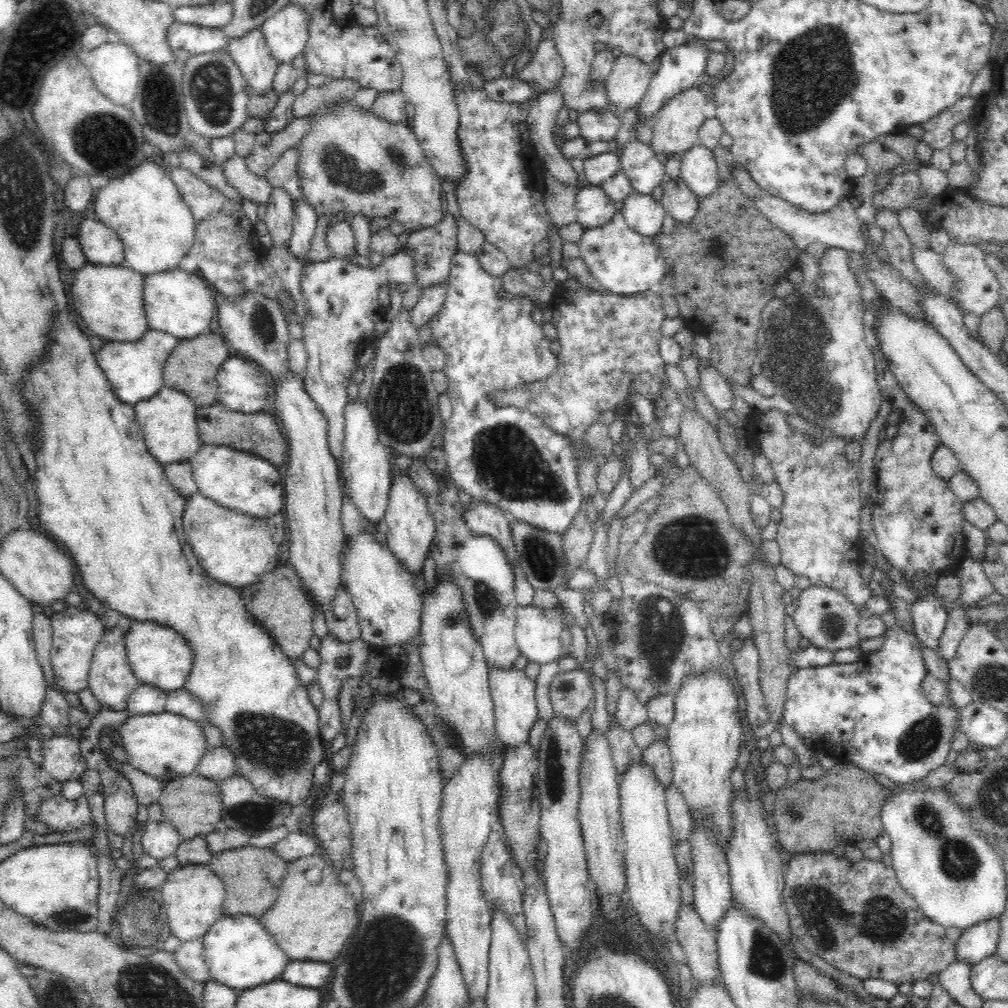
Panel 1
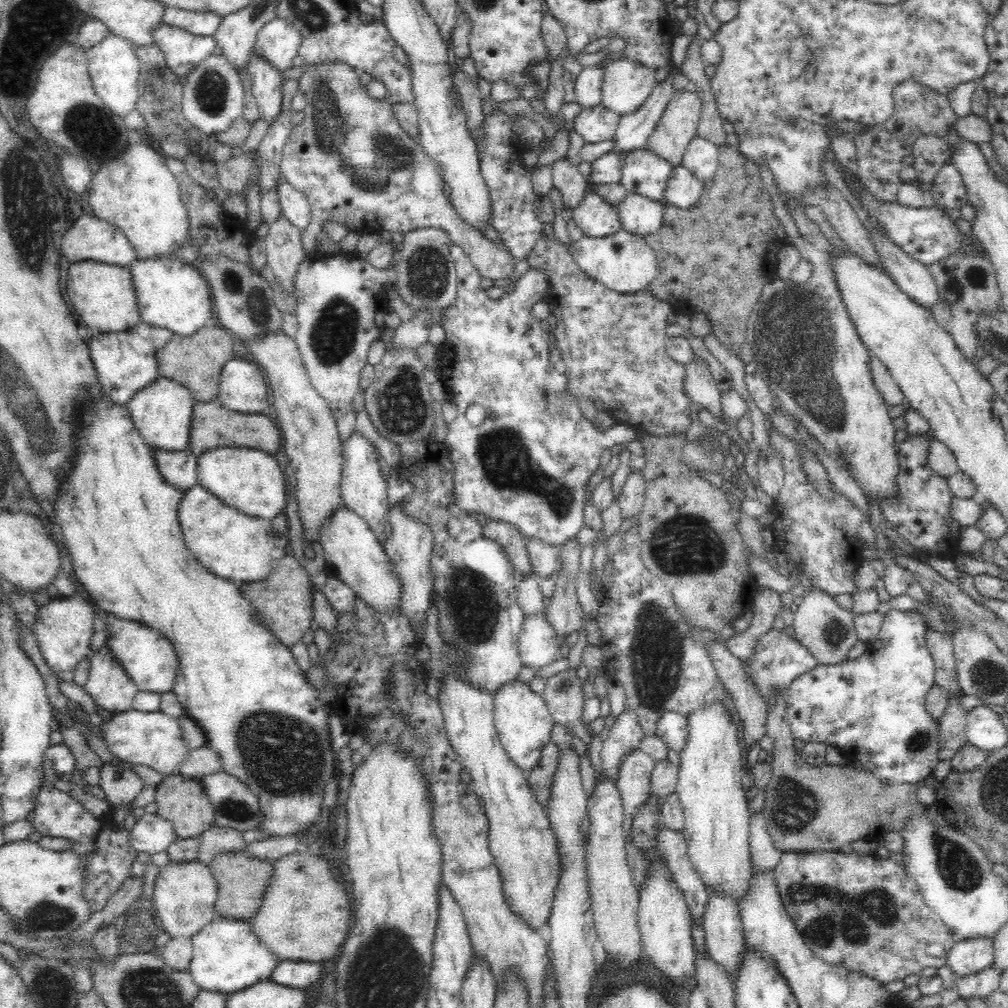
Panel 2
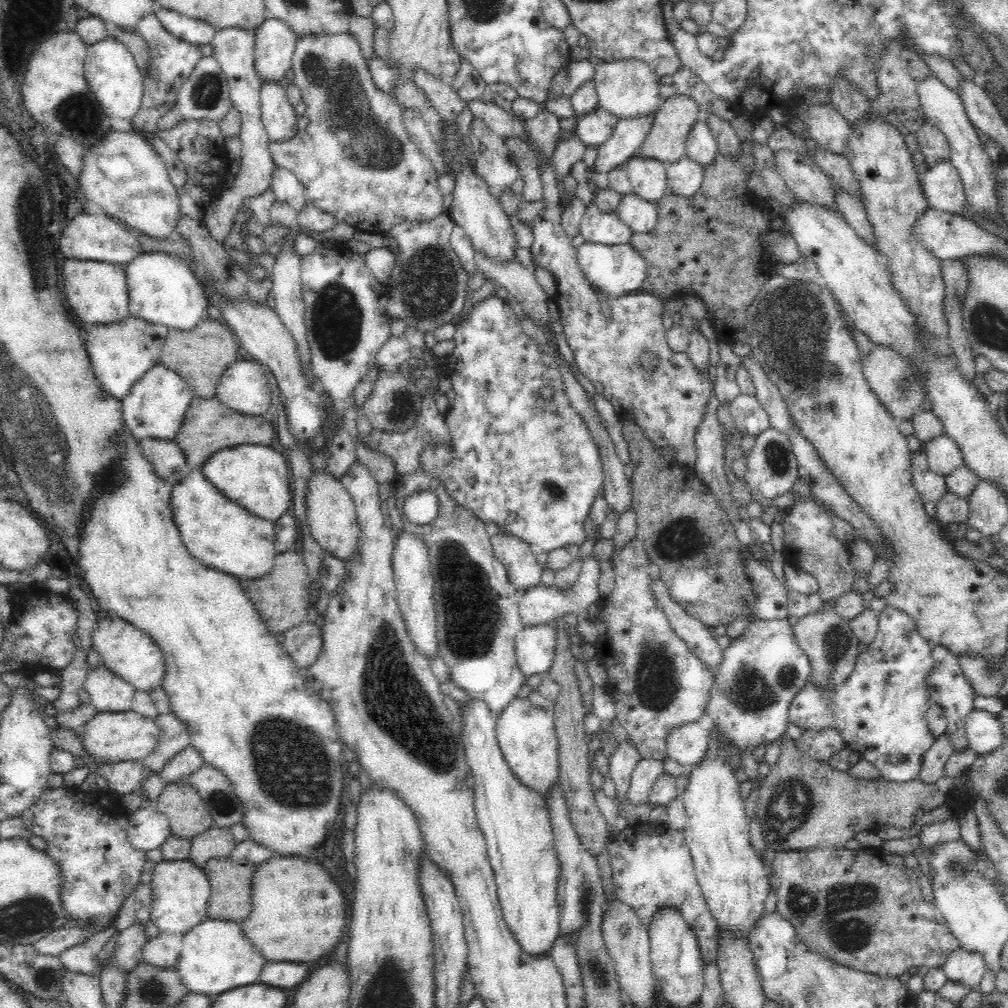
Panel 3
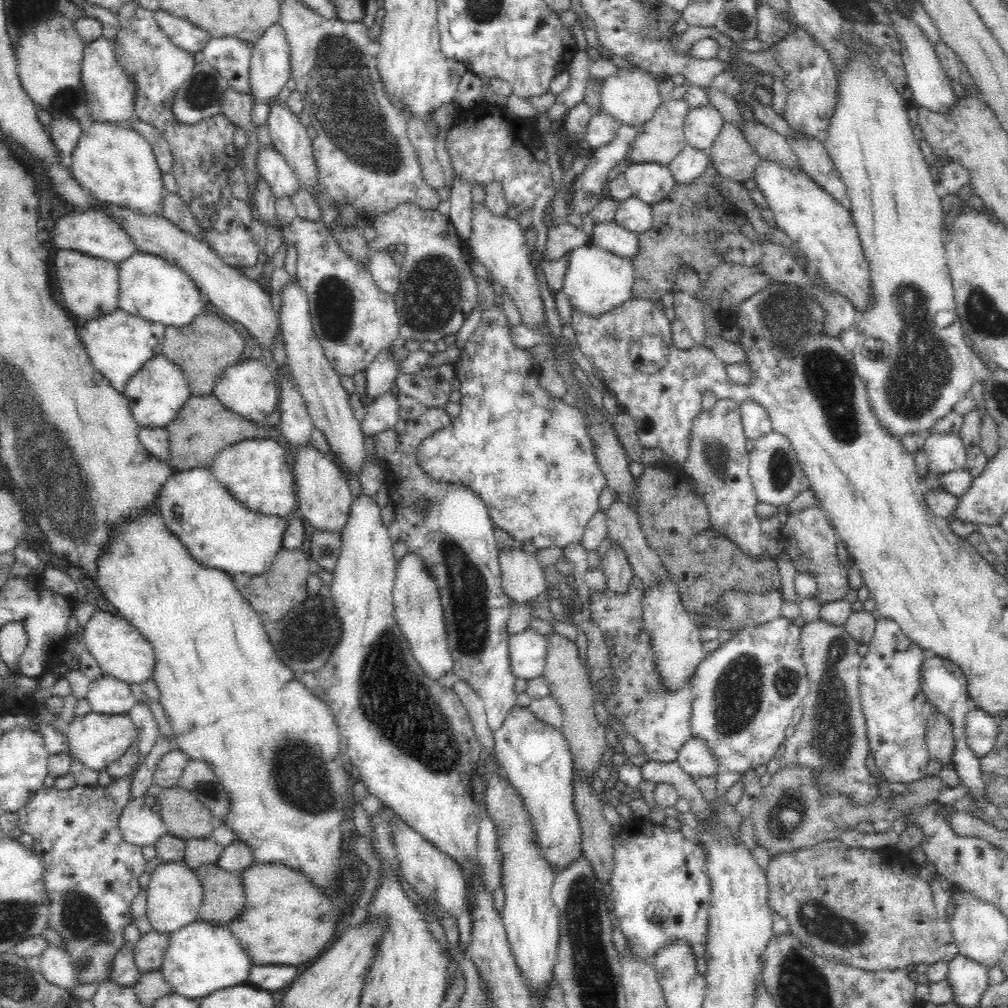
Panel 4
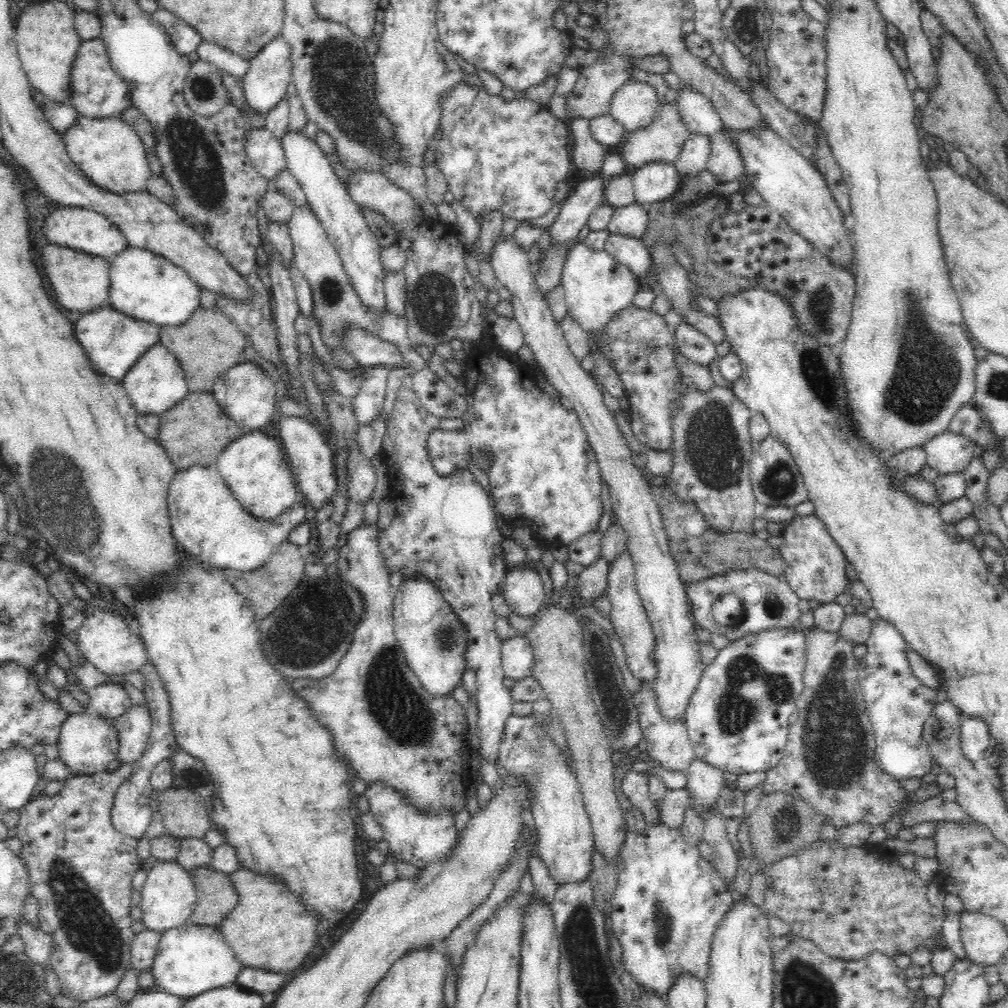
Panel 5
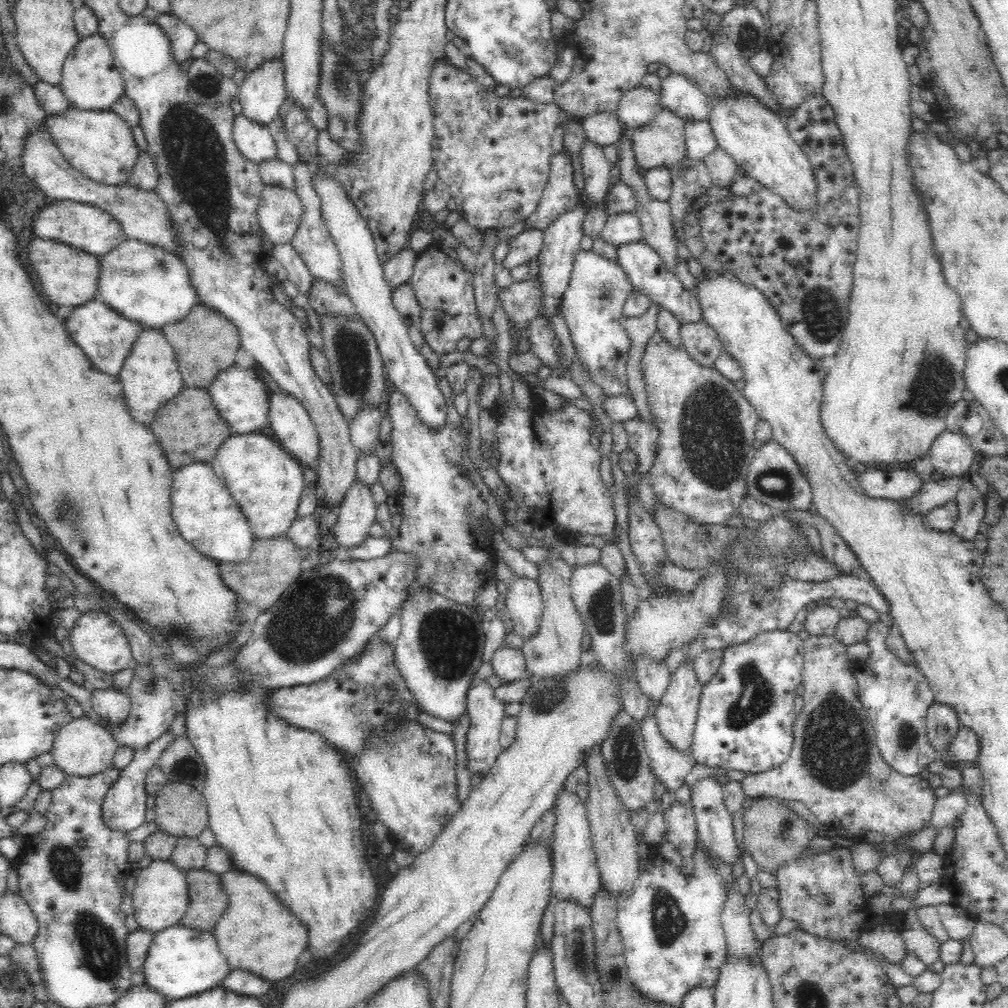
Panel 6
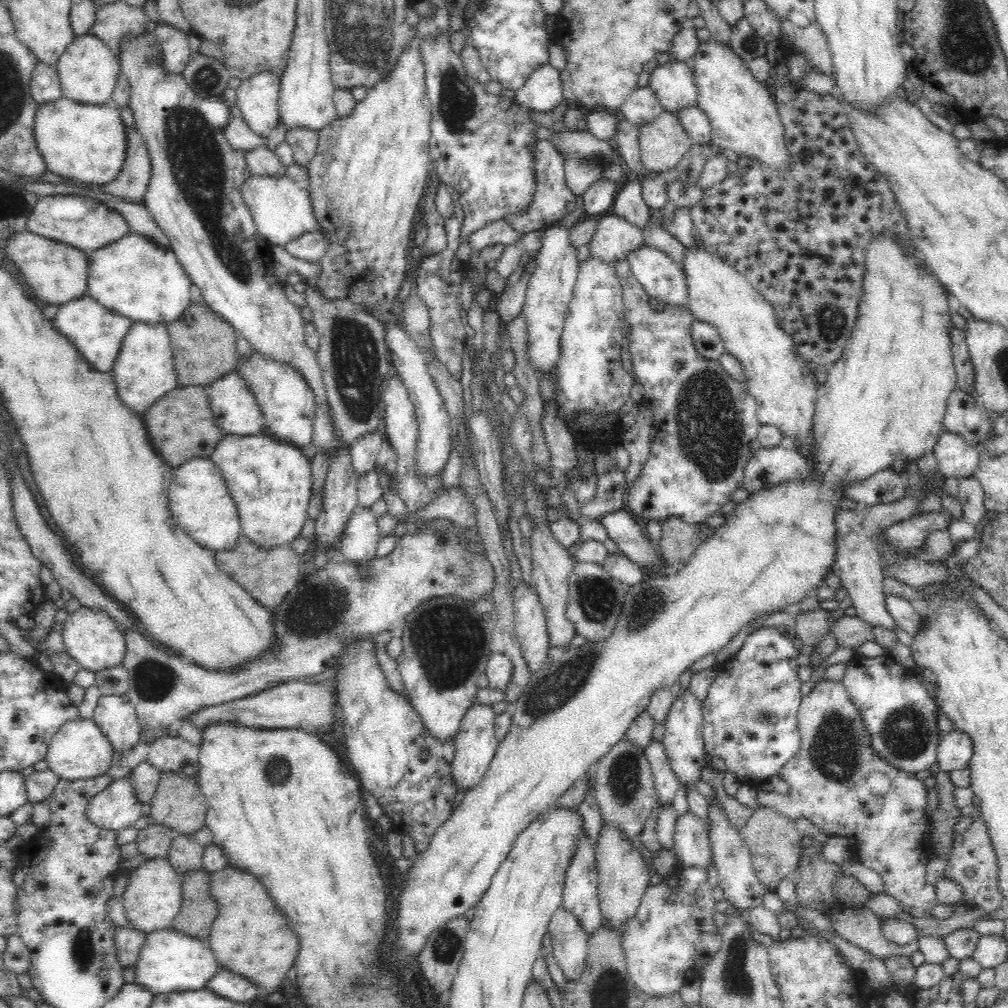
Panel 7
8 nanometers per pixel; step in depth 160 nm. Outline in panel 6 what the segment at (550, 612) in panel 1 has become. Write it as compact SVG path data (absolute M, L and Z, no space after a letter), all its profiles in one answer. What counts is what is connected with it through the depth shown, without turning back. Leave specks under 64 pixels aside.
M503 644L491 658L494 675L502 683L510 683L524 677L527 673L525 656L521 648Z

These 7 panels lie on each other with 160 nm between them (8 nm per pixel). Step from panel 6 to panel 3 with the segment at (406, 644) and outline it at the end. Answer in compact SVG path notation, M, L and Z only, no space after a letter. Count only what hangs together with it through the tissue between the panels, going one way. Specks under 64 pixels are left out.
M402 530L396 536L391 562L398 607L403 614L408 634L420 654L426 657L434 656L439 646L436 632L434 581L426 542L418 535Z

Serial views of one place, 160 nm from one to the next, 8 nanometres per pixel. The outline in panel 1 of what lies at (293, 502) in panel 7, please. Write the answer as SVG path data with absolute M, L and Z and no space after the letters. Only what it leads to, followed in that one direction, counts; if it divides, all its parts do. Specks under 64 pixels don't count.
M202 444L188 461L197 492L224 508L265 519L280 513L284 506L284 482L278 468L263 458L226 445Z

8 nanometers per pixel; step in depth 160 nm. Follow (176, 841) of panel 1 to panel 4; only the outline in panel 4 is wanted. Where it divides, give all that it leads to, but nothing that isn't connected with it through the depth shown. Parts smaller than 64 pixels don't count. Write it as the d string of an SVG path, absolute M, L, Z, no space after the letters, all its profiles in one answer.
M142 797L129 799L119 816L119 829L128 844L139 848L154 846L158 838L167 833L160 814L154 813L150 806L146 806Z

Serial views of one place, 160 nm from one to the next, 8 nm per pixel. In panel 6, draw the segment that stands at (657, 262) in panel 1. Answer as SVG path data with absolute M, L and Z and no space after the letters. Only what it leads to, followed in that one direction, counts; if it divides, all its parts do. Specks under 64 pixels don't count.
M584 249L574 256L570 282L562 294L561 313L568 324L577 357L606 396L630 394L627 363L631 342L620 318L625 302L634 290L617 261Z

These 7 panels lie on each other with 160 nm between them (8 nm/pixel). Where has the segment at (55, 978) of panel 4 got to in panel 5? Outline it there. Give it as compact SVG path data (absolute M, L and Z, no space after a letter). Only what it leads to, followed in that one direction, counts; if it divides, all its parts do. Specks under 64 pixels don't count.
M26 919L19 924L18 935L24 941L24 952L28 955L28 958L42 968L47 968L50 965L50 955L55 951L52 935L40 928L32 929Z

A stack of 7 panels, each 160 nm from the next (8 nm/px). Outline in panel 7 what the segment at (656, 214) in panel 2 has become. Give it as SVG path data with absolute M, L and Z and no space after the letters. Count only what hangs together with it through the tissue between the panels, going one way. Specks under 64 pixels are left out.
M611 212L599 218L594 238L587 244L590 254L606 262L626 259L631 250L644 245L644 231Z

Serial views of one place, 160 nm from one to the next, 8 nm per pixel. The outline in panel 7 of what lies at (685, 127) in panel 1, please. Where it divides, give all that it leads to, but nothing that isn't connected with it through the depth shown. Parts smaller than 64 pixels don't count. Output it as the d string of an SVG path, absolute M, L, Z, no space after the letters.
M663 111L650 123L638 126L639 128L639 151L641 161L646 172L670 174L670 170L678 164L680 158L694 148L692 139L687 136L677 114Z

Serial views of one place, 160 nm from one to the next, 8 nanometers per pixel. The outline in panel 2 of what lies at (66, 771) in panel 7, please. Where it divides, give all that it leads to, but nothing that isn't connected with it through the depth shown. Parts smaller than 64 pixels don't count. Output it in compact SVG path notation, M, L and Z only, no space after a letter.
M132 708L121 713L113 713L110 720L103 721L100 727L103 740L114 756L132 765L144 765L154 769L162 777L178 774L186 778L199 779L201 776L223 770L221 758L213 748L206 744L190 751L184 740L179 719L172 718L160 710L142 712Z

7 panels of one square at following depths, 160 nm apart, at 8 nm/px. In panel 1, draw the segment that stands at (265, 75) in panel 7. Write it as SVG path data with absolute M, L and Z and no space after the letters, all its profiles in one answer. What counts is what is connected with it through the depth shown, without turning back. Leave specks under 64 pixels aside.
M288 2L261 24L266 45L279 64L303 55L309 39L308 23L307 10L301 4Z

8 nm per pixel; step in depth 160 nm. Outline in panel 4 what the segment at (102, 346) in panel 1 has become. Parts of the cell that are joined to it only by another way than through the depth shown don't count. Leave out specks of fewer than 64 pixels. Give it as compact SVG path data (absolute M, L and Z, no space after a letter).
M119 308L106 316L84 322L84 326L77 330L92 366L110 381L112 388L122 393L132 376L152 357L161 353L165 328L165 325L146 321Z

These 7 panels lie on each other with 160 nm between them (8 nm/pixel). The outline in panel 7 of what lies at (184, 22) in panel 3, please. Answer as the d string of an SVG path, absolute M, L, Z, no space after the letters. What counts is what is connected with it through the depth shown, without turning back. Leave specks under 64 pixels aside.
M158 22L152 33L160 45L163 71L168 75L181 76L192 54L189 33L164 22Z

